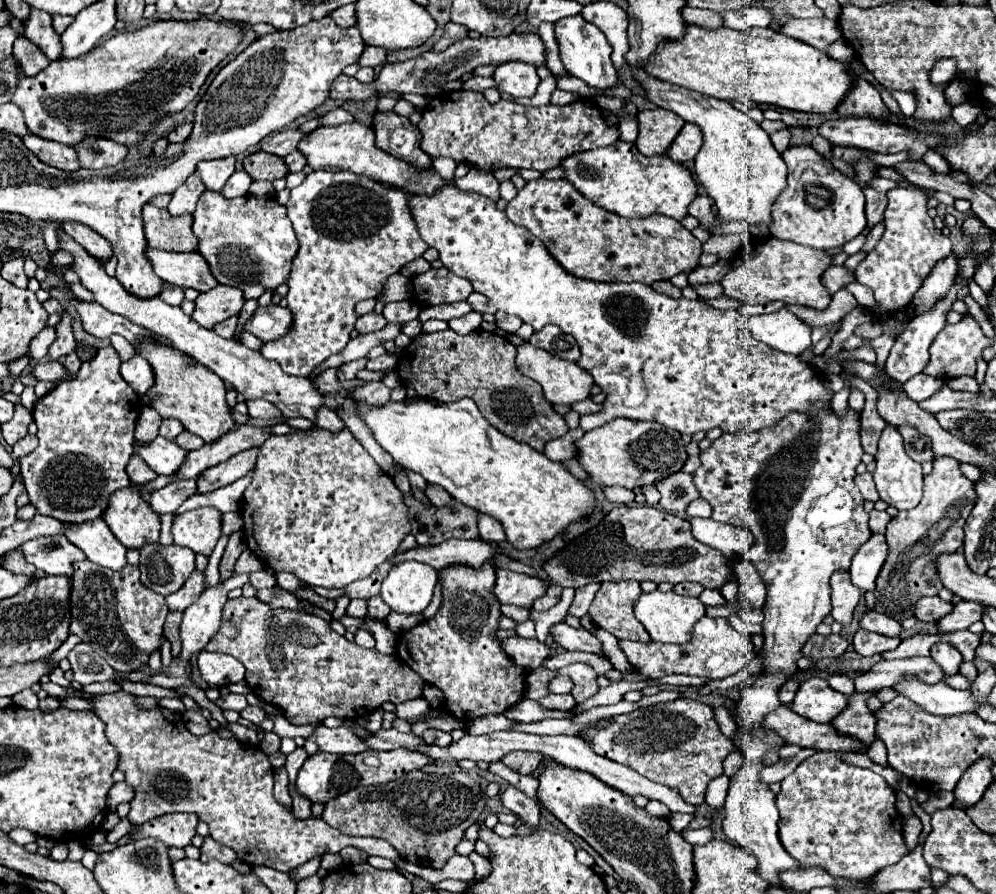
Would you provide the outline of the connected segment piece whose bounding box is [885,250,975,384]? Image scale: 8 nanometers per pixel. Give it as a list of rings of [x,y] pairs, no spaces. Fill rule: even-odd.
[[[967,250],[967,256],[959,260],[959,274],[957,274],[957,278],[953,280],[953,286],[949,288],[949,292],[947,292],[941,300],[937,300],[931,310],[927,310],[927,312],[923,312],[923,314],[919,314],[919,316],[913,316],[913,318],[909,320],[907,328],[899,334],[895,346],[891,348],[891,354],[889,354],[887,364],[885,364],[885,370],[887,370],[887,374],[889,374],[893,380],[897,380],[897,382],[903,384],[903,382],[907,382],[909,378],[913,378],[915,374],[923,372],[923,368],[927,366],[927,360],[929,360],[929,346],[933,344],[935,336],[937,336],[937,334],[943,330],[943,326],[947,324],[947,312],[951,310],[953,302],[957,300],[957,294],[959,294],[961,286],[967,286],[967,284],[973,280],[973,276],[975,276],[975,262],[973,262],[971,252]]]

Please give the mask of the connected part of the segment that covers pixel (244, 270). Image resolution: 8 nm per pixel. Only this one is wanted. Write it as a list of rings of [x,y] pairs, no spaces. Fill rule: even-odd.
[[[203,192],[197,202],[197,210],[193,214],[193,234],[199,238],[197,252],[209,264],[211,274],[215,276],[217,284],[239,288],[245,300],[259,298],[267,290],[275,292],[277,286],[285,284],[291,272],[291,260],[295,258],[299,250],[299,244],[291,228],[291,222],[287,218],[285,206],[277,204],[273,198],[255,198],[251,194],[227,200],[219,196],[217,192]]]

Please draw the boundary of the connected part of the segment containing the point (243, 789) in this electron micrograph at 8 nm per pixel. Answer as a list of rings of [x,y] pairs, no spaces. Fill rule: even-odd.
[[[117,692],[103,694],[95,698],[95,714],[107,724],[107,738],[119,750],[121,760],[119,768],[125,772],[127,784],[135,788],[135,798],[131,800],[129,822],[145,824],[151,818],[169,814],[169,812],[193,812],[199,820],[209,824],[213,838],[229,846],[237,852],[237,858],[249,866],[267,866],[279,872],[291,872],[311,860],[317,854],[325,852],[341,852],[347,846],[357,846],[371,856],[383,856],[397,862],[401,856],[397,850],[379,838],[353,838],[335,828],[331,828],[325,820],[299,820],[285,806],[281,806],[273,796],[273,766],[267,754],[259,746],[243,744],[237,740],[221,738],[217,732],[209,732],[205,736],[195,736],[185,728],[183,718],[177,712],[167,708],[155,710],[139,710],[133,704],[133,694]]]

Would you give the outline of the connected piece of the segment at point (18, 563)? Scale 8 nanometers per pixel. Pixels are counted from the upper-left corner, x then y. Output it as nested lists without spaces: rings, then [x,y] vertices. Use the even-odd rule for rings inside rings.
[[[11,550],[5,554],[5,562],[3,566],[9,570],[9,572],[15,572],[15,574],[23,574],[23,576],[35,576],[35,566],[31,566],[29,562],[25,562],[25,558],[21,556],[19,550]]]

